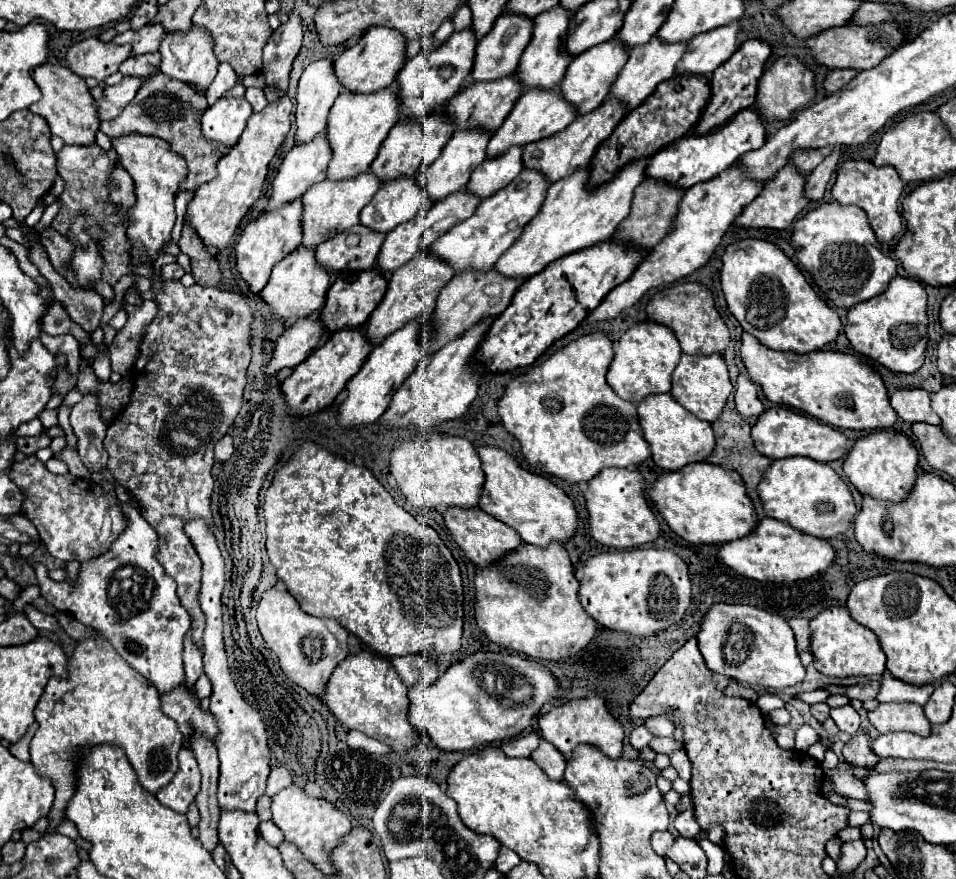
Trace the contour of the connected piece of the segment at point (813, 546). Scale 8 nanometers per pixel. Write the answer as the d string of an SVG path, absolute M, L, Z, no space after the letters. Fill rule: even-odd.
M764 518L756 528L732 542L718 546L718 558L738 572L740 576L760 580L760 582L794 582L810 578L818 572L824 572L834 560L834 548L824 540L810 534L802 534L786 522L774 518Z

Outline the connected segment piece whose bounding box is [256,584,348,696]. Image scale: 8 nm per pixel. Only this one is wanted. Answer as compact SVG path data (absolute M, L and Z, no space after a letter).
M276 584L262 594L256 610L256 622L262 638L278 656L284 674L314 696L322 696L324 684L328 682L332 670L348 656L348 632L344 626L332 618L308 616L300 604L296 604L296 598L288 592L288 588L284 588L284 584Z

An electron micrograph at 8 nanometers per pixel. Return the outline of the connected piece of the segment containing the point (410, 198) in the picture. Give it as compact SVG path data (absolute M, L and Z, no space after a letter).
M398 176L380 186L376 196L360 212L360 220L372 230L390 232L430 206L432 202L420 184L416 184L416 176Z

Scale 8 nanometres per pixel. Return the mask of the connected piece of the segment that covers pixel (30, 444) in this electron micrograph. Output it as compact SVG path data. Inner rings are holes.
M42 432L40 436L34 438L18 438L18 450L24 454L36 454L40 448L48 448L50 446L50 438Z

